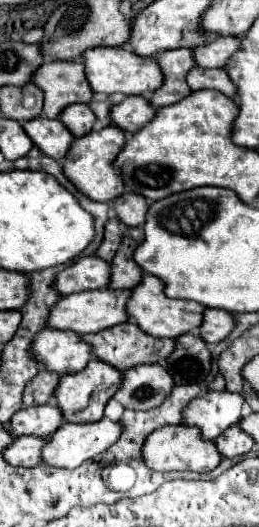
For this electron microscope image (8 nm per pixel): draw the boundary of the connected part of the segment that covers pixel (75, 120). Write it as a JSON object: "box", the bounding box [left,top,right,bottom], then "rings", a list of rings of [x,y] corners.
{"box":[59,103,95,137],"rings":[[[73,103],[67,109],[63,109],[59,121],[71,131],[73,137],[83,137],[93,129],[95,123],[95,115],[93,111],[83,105],[83,103]]]}

